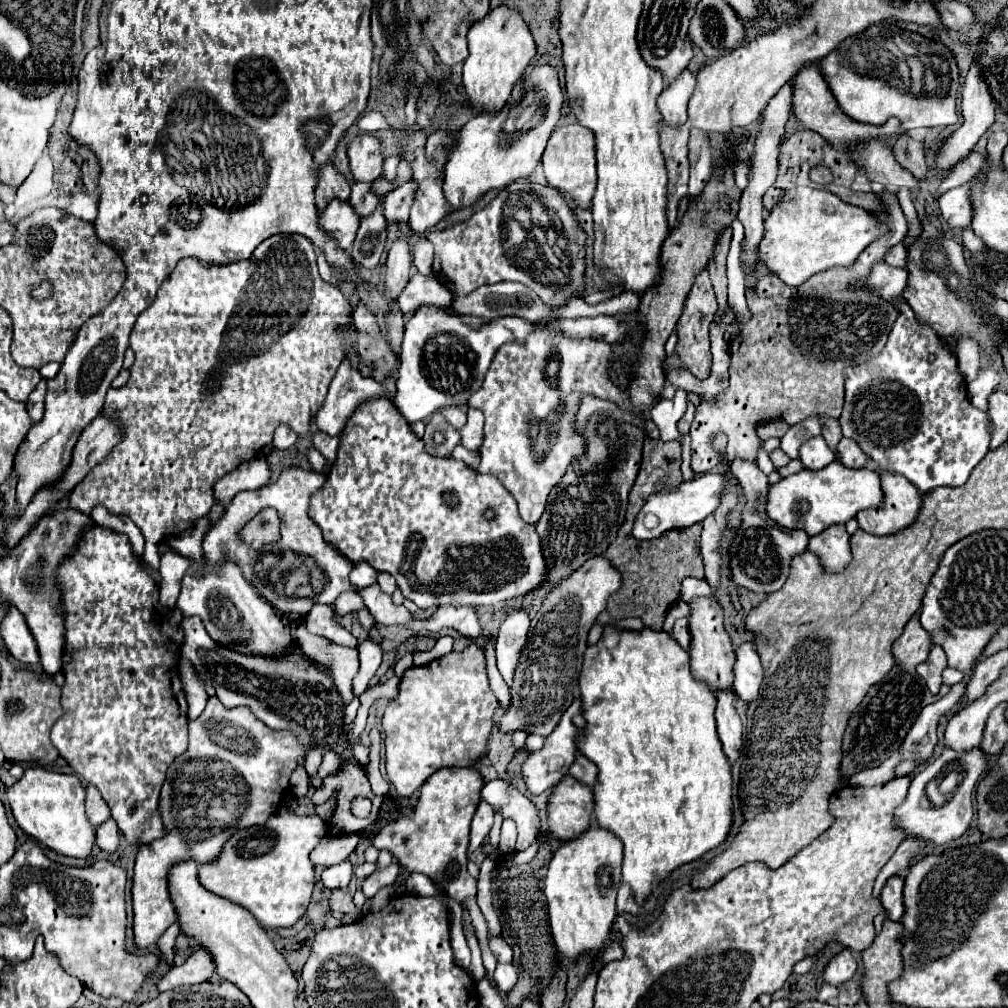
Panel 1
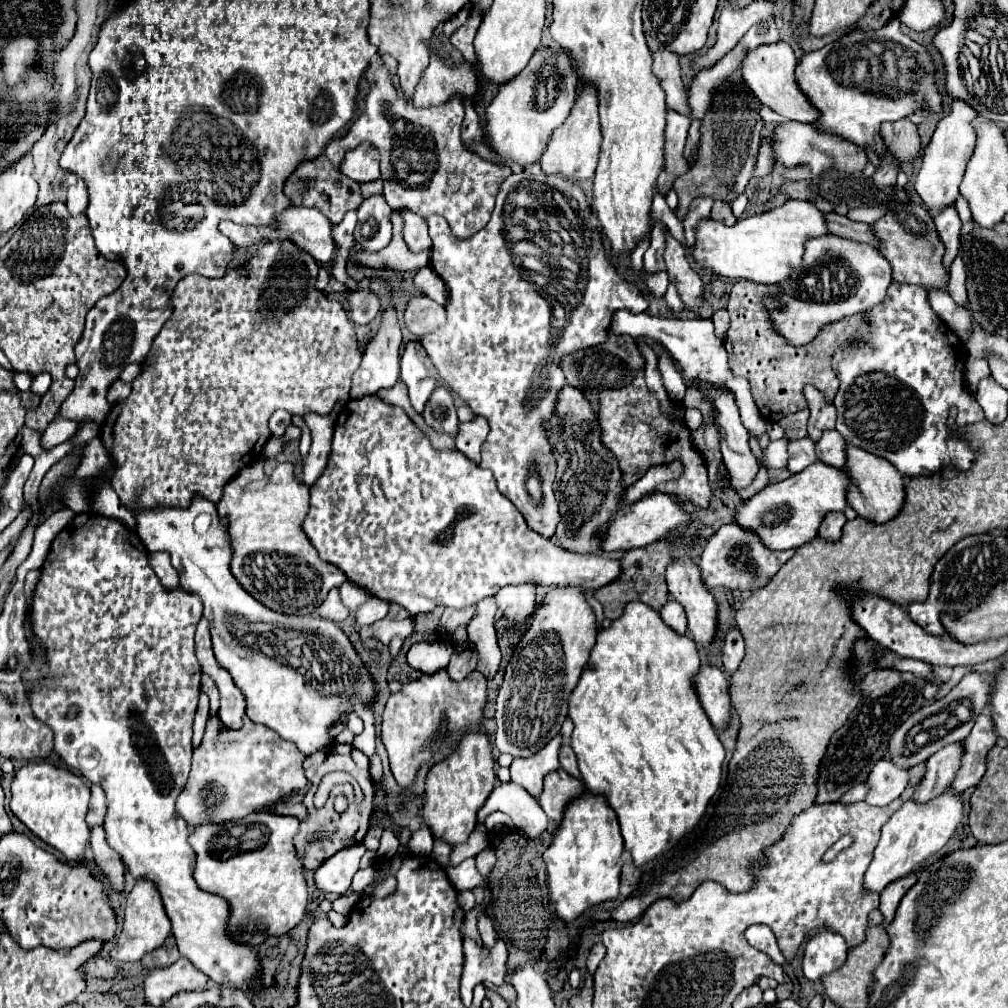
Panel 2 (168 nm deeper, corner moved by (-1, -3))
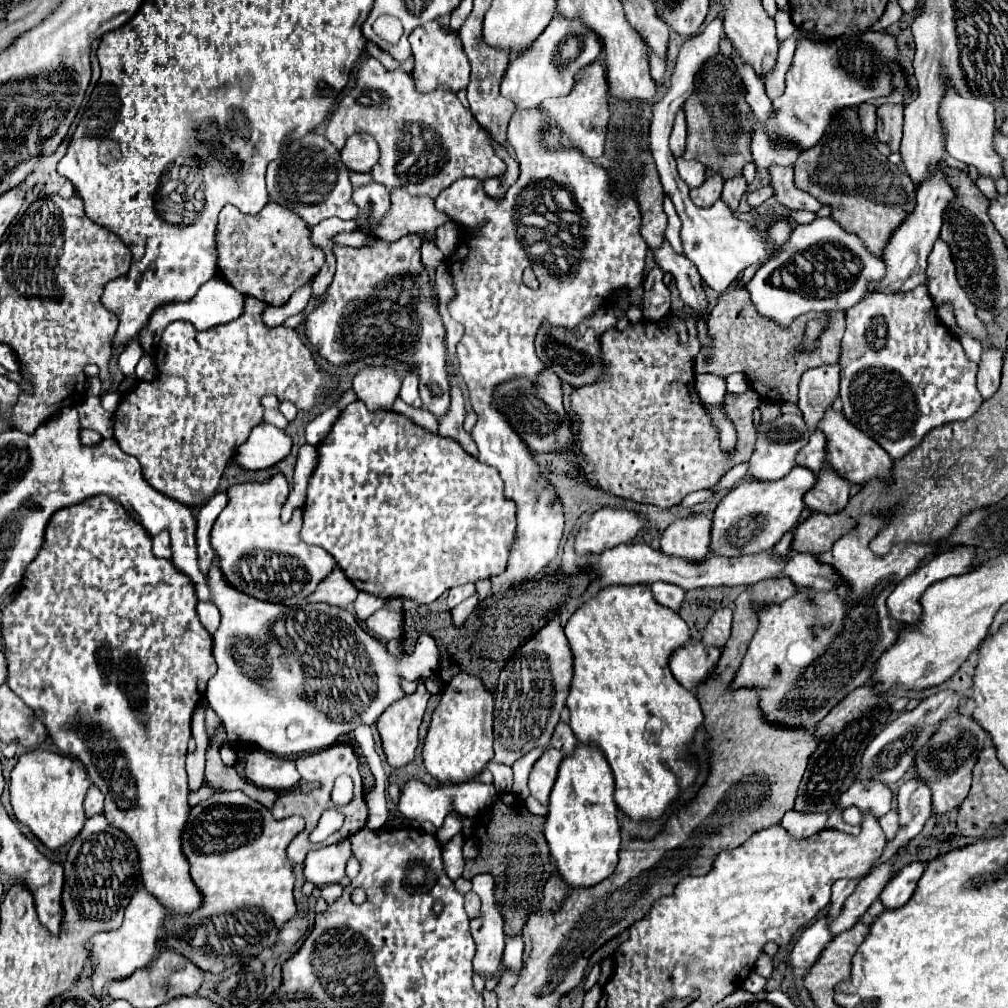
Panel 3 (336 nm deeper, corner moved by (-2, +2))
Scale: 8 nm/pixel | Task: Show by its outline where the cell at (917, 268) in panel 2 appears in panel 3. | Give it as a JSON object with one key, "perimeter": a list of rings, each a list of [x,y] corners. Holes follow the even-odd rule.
{"perimeter":[[[857,108],[837,112],[823,142],[801,152],[795,164],[795,186],[815,196],[821,204],[833,206],[833,218],[853,232],[877,258],[883,256],[893,230],[913,212],[917,196],[917,186],[911,178],[891,164],[887,156],[881,156],[873,140],[863,136]]]}

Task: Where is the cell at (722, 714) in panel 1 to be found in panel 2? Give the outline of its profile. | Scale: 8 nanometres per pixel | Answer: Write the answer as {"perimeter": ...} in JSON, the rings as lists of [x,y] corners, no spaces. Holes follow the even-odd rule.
{"perimeter":[[[706,663],[700,667],[694,685],[696,685],[696,695],[700,699],[700,705],[706,711],[712,725],[718,729],[726,727],[732,713],[726,673],[716,665]]]}

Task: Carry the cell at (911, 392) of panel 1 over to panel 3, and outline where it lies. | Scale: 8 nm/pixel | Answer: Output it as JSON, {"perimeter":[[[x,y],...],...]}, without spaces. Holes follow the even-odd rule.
{"perimeter":[[[917,286],[915,290],[909,292],[893,292],[893,294],[885,294],[885,292],[873,292],[867,298],[863,298],[859,304],[855,304],[849,312],[847,312],[847,328],[841,340],[841,358],[839,358],[839,366],[841,366],[841,402],[843,402],[843,414],[845,418],[859,428],[863,434],[867,434],[869,438],[873,438],[893,460],[899,460],[903,456],[909,454],[909,450],[917,448],[925,434],[941,424],[947,424],[949,420],[963,420],[965,412],[977,412],[979,406],[983,404],[983,398],[977,390],[975,384],[975,374],[977,374],[977,364],[973,364],[971,360],[967,360],[959,338],[937,318],[937,306],[933,304],[929,292],[925,286]]]}

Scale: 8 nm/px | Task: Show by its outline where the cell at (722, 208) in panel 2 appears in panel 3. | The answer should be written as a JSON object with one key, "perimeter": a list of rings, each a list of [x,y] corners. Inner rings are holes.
{"perimeter":[[[733,178],[733,180],[727,180],[723,184],[723,192],[721,192],[721,200],[735,212],[737,206],[739,206],[739,200],[741,196],[745,194],[747,190],[747,184],[745,184],[745,178]]]}

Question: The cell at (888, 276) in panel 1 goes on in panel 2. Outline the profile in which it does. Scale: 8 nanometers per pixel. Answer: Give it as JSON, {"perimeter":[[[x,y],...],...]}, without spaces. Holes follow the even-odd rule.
{"perimeter":[[[824,235],[824,239],[810,239],[806,243],[804,267],[800,267],[800,271],[792,271],[792,279],[784,279],[784,283],[778,283],[776,285],[778,293],[764,295],[762,303],[764,303],[764,309],[768,311],[768,319],[770,319],[772,327],[776,327],[776,331],[790,345],[806,345],[816,337],[816,333],[824,325],[840,321],[854,313],[862,313],[862,311],[882,303],[890,283],[892,283],[890,265],[872,245],[856,243],[856,241],[840,237],[840,235]]]}

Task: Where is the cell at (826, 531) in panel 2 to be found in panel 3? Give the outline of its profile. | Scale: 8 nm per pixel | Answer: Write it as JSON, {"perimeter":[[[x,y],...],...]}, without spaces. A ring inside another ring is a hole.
{"perimeter":[[[825,464],[821,474],[817,476],[817,486],[813,486],[809,494],[805,494],[805,504],[813,512],[837,514],[849,502],[849,486],[849,482],[845,482],[839,474],[831,470],[829,464]]]}

